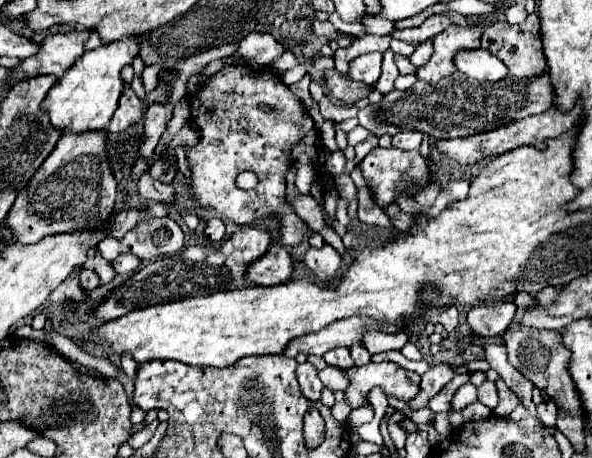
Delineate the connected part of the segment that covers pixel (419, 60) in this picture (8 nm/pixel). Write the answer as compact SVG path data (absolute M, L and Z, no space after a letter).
M426 40L426 42L422 42L422 44L416 46L416 50L414 50L414 54L410 56L410 60L412 60L412 64L414 64L416 68L420 68L422 64L428 62L430 56L432 56L432 40Z

